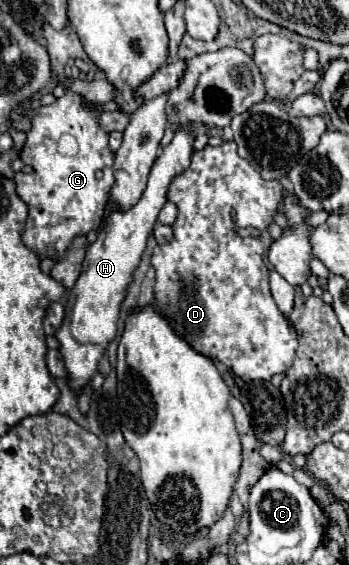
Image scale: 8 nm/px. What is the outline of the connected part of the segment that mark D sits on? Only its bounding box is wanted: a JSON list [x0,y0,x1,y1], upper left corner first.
[152,142,298,382]

